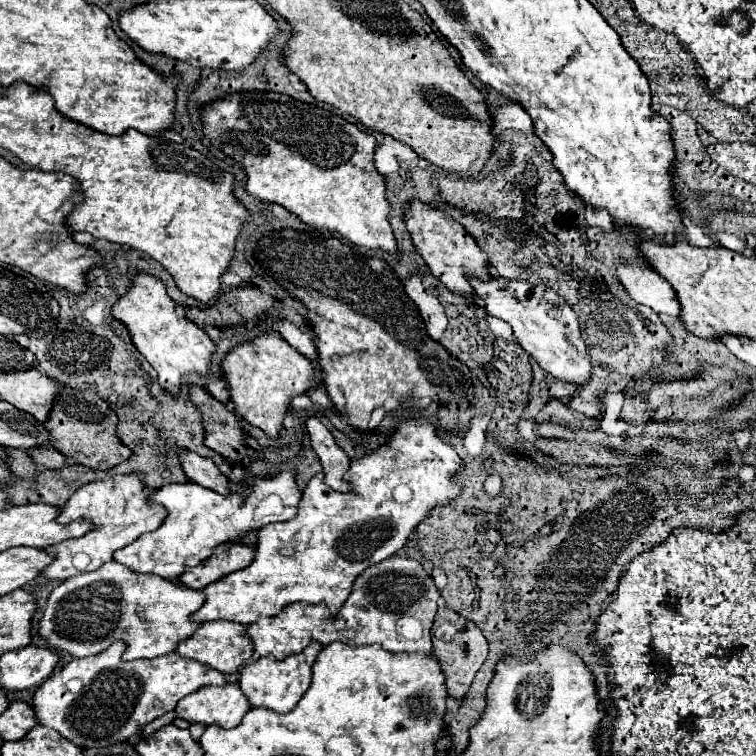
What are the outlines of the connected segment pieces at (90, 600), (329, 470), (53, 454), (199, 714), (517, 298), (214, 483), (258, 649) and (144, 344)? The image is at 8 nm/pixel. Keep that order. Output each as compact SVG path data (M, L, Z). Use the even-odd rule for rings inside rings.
M112 560L94 572L60 582L46 602L38 634L52 650L66 652L72 658L98 654L114 640L126 642L122 660L156 658L170 654L180 640L196 632L198 624L190 620L190 614L202 604L204 594L200 590L182 590L170 580L134 574L130 568Z
M308 418L306 428L312 438L312 448L318 454L324 468L324 482L334 490L350 492L350 484L344 482L344 474L348 472L350 466L348 454L336 444L334 436L326 430L326 426L318 418Z
M38 446L36 450L28 450L28 454L32 456L32 460L40 466L40 468L50 468L50 470L60 470L62 466L68 464L68 458L54 450L52 446Z
M238 684L208 686L182 698L176 706L176 716L188 722L216 724L220 728L236 728L250 710L248 698Z
M470 278L478 298L484 302L488 314L508 322L518 338L518 344L550 374L558 380L582 386L592 378L592 362L582 342L578 318L574 310L548 286L532 286L528 282L508 280L508 278L492 278L488 282L480 282L478 278Z
M182 452L182 468L186 476L198 482L204 488L210 488L220 494L230 494L230 480L216 468L216 464L208 458L202 458L194 452Z
M392 556L384 562L366 568L354 582L350 598L340 608L338 616L332 620L324 604L306 606L294 602L284 606L274 618L260 618L248 626L248 636L254 642L254 654L274 656L284 660L290 654L298 654L310 640L318 640L328 646L332 642L344 642L348 646L382 644L388 652L406 654L432 654L430 630L436 616L436 602L440 598L434 580L424 572L422 564L412 558ZM404 618L404 622L402 622Z
M138 274L132 288L114 304L114 318L128 326L138 352L142 352L158 372L160 386L174 398L178 398L180 384L186 374L196 372L204 378L210 376L210 360L216 352L216 344L200 326L174 310L174 300L166 294L162 280L150 274Z

